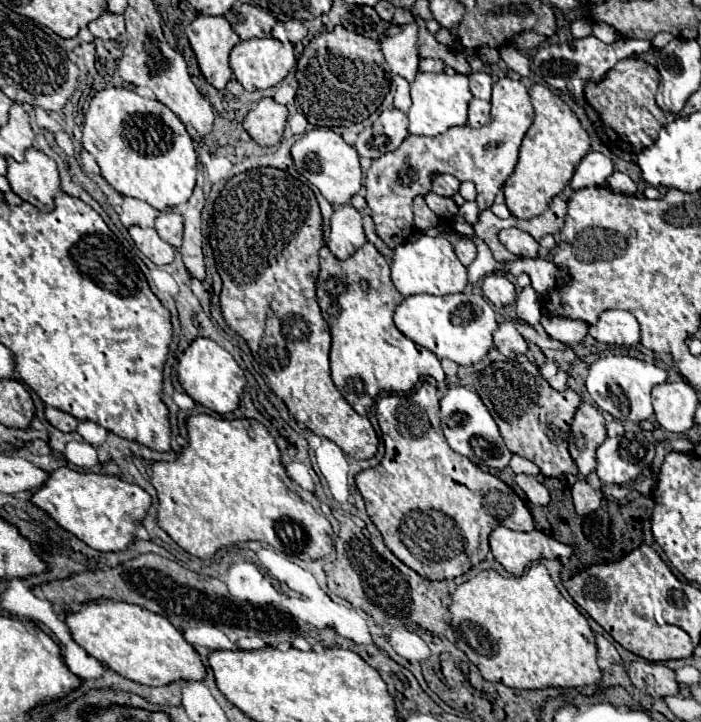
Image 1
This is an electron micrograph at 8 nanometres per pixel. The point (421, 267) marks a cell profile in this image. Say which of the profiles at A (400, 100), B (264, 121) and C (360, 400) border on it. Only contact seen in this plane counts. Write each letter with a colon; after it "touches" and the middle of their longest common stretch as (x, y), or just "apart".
A: apart
B: apart
C: touches (393, 282)

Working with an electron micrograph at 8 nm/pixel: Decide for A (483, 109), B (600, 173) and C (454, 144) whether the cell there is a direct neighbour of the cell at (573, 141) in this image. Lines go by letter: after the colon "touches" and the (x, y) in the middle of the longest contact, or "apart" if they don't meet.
A: apart
B: touches (577, 166)
C: touches (523, 136)

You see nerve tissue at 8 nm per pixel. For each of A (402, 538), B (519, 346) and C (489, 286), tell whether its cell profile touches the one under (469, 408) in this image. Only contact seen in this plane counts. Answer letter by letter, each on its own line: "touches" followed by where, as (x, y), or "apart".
A: touches (447, 440)
B: apart
C: apart

